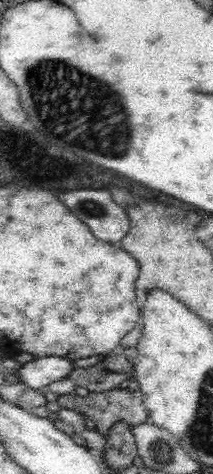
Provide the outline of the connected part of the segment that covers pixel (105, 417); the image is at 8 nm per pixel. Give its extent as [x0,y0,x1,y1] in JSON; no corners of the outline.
[72,385,149,436]

